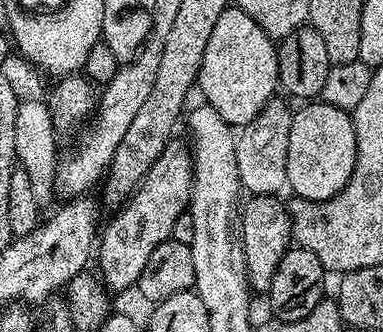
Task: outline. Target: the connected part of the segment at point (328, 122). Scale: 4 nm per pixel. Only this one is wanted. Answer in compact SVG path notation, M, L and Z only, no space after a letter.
M320 101L306 102L294 110L291 141L287 141L287 187L296 198L323 201L335 197L347 185L356 156L350 112Z

